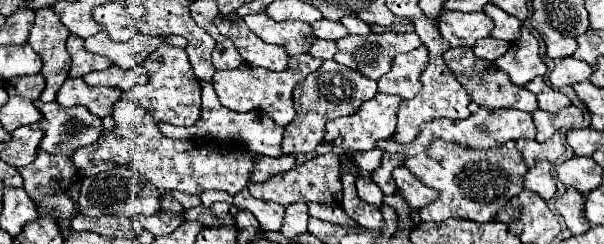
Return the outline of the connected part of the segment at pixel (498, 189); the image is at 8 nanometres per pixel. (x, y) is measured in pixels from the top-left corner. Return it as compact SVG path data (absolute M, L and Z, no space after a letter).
M433 140L423 156L427 162L421 162L423 158L419 158L413 164L405 164L425 186L441 192L435 202L421 208L423 222L443 222L449 218L491 222L495 212L499 212L513 196L523 190L523 176L529 170L521 160L513 140L487 152L467 150L455 144L445 144L443 140Z

